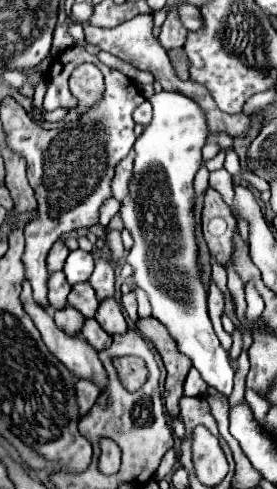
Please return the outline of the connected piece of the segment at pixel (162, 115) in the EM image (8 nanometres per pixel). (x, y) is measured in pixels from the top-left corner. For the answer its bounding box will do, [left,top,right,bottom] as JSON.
[118,90,234,396]

